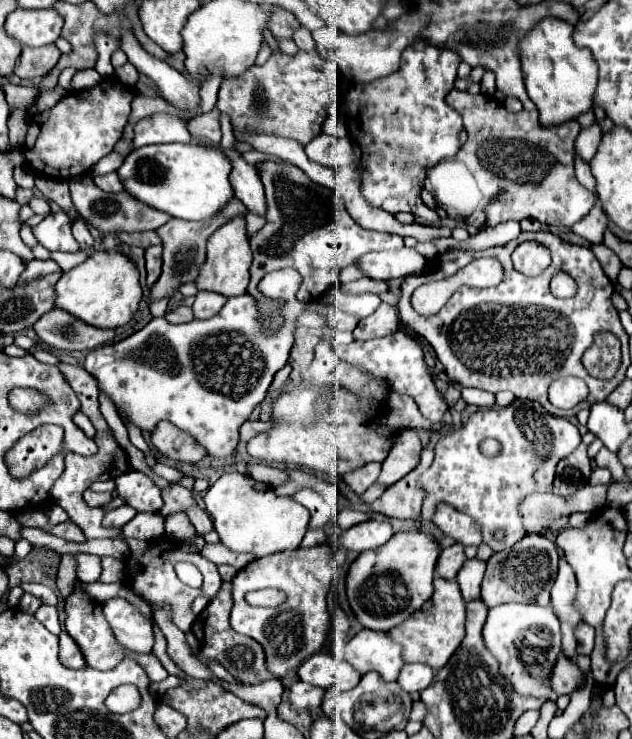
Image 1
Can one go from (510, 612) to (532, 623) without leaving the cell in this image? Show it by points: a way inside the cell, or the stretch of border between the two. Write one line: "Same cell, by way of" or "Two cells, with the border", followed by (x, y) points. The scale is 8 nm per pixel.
Same cell, by way of (522, 620)

